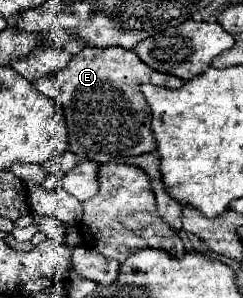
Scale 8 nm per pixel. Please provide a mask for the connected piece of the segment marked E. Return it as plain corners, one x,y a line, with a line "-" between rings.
83,47
65,71
61,69
53,79
39,79
35,87
55,99
57,115
69,131
69,151
81,159
109,163
113,157
133,157
157,149
151,131
151,111
139,89
143,83
181,87
185,81
153,71
137,59
133,49

